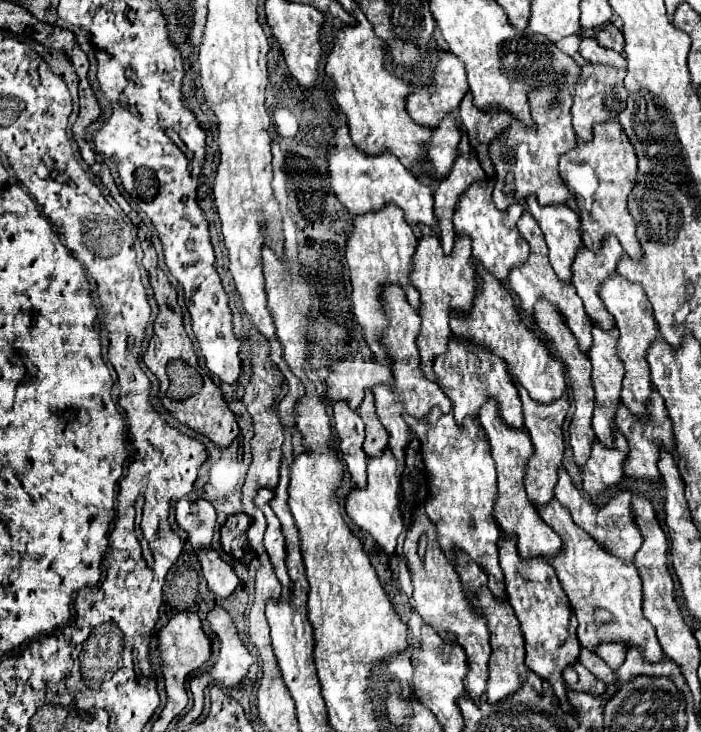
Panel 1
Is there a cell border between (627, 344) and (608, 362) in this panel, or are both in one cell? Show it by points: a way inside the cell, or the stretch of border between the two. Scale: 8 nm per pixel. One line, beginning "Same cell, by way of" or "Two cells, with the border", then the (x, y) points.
Two cells, with the border (615, 328), (618, 328), (619, 331), (618, 355), (625, 367), (621, 390), (621, 404)

